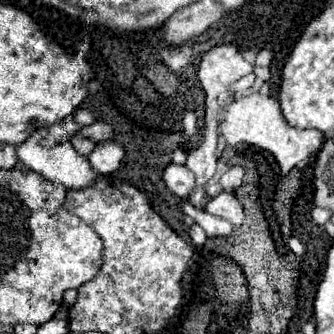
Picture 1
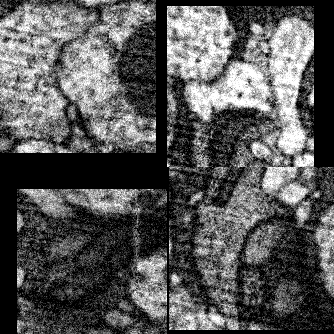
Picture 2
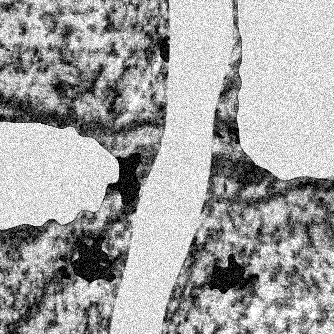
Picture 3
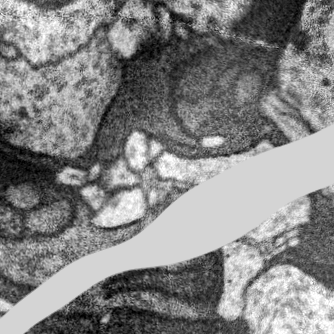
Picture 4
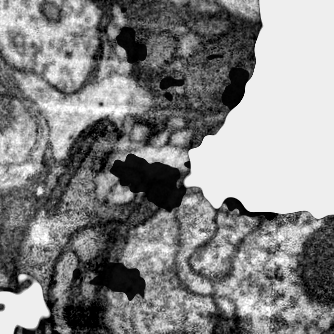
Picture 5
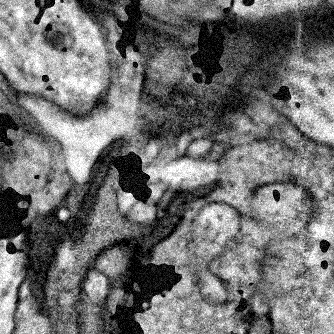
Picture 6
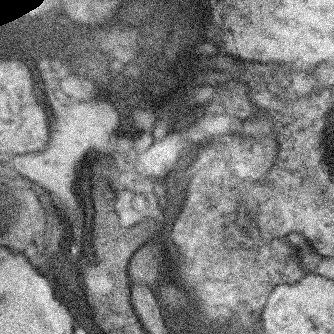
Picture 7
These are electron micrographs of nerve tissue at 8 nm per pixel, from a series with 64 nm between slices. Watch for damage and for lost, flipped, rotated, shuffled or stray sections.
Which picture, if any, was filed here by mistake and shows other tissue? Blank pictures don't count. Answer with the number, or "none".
3

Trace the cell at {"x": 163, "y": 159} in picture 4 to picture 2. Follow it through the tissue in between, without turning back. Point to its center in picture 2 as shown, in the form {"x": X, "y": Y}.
{"x": 295, "y": 42}

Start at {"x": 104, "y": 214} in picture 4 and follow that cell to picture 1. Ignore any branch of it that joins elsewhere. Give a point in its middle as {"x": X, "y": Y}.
{"x": 225, "y": 205}

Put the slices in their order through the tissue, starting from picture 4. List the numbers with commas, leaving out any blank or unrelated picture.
4, 2, 1, 7, 5, 6

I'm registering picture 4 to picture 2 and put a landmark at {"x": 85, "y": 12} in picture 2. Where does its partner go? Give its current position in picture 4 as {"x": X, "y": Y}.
{"x": 104, "y": 40}

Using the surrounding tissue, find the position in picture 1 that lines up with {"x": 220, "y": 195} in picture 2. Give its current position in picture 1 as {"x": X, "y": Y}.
{"x": 282, "y": 243}

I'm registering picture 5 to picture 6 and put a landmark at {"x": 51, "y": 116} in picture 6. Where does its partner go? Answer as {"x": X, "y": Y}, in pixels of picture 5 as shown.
{"x": 38, "y": 91}

